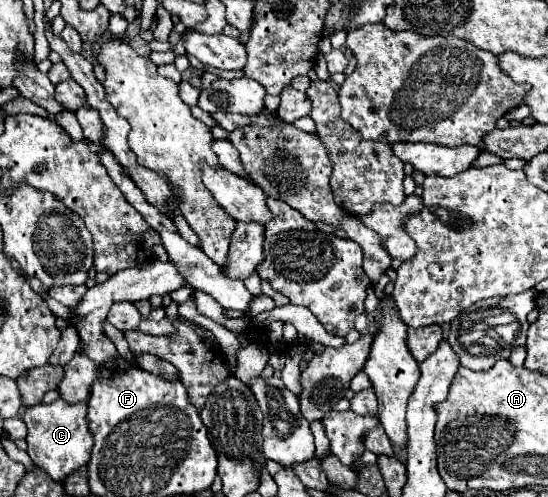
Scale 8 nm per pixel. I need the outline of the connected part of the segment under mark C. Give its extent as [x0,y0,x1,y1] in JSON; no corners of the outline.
[24,399,94,481]

